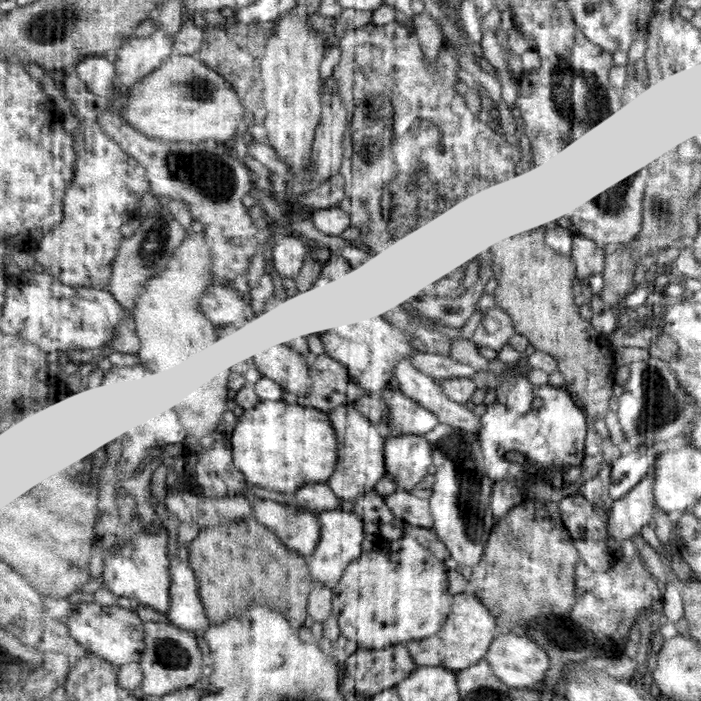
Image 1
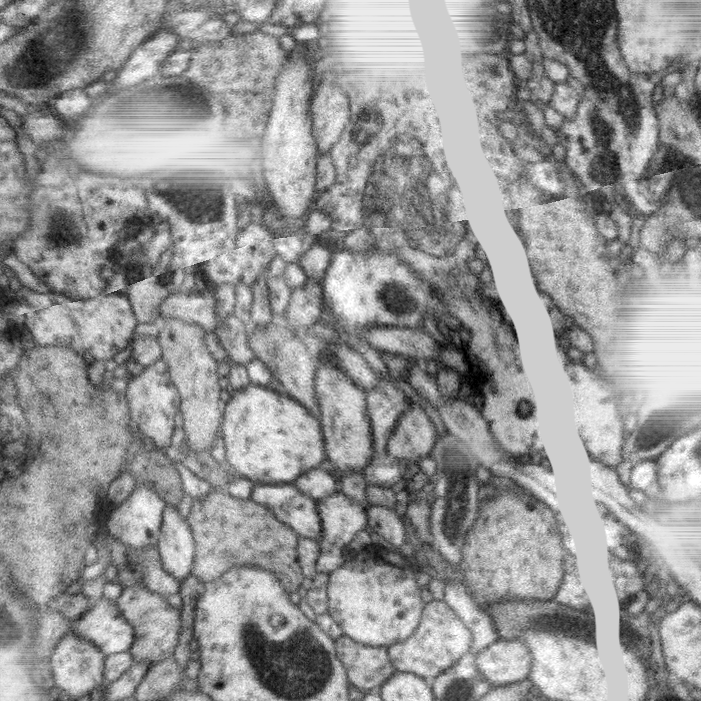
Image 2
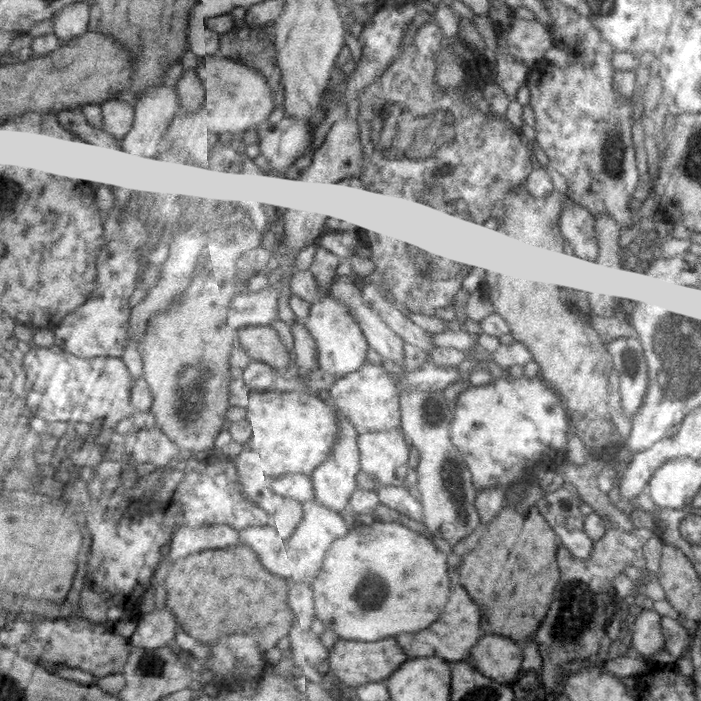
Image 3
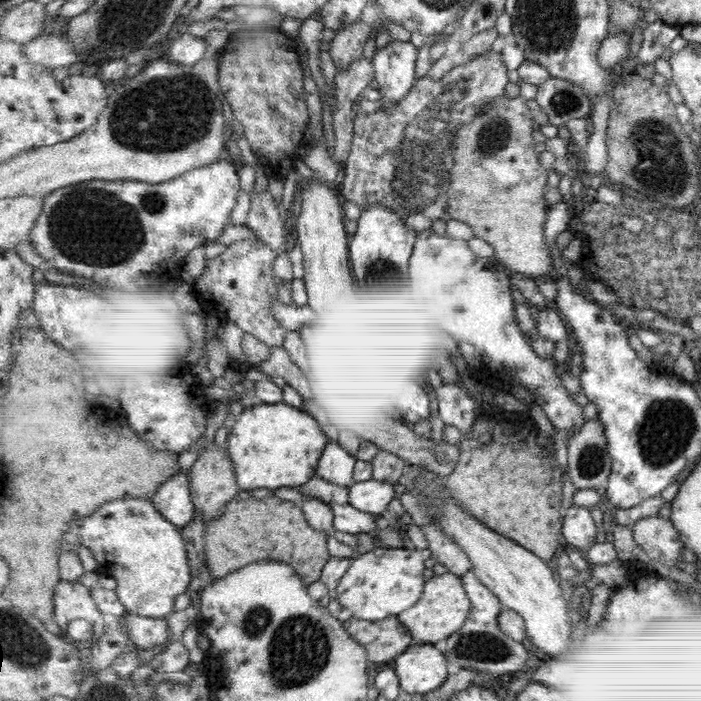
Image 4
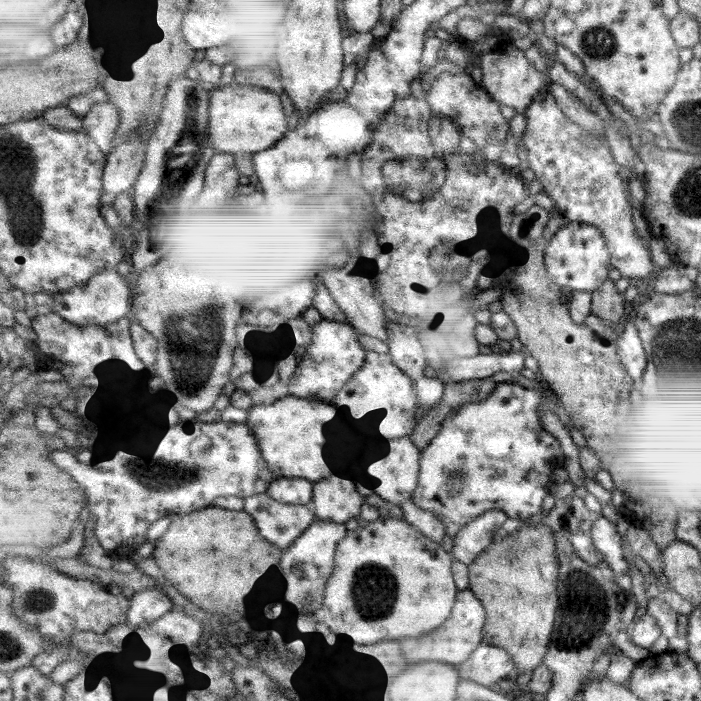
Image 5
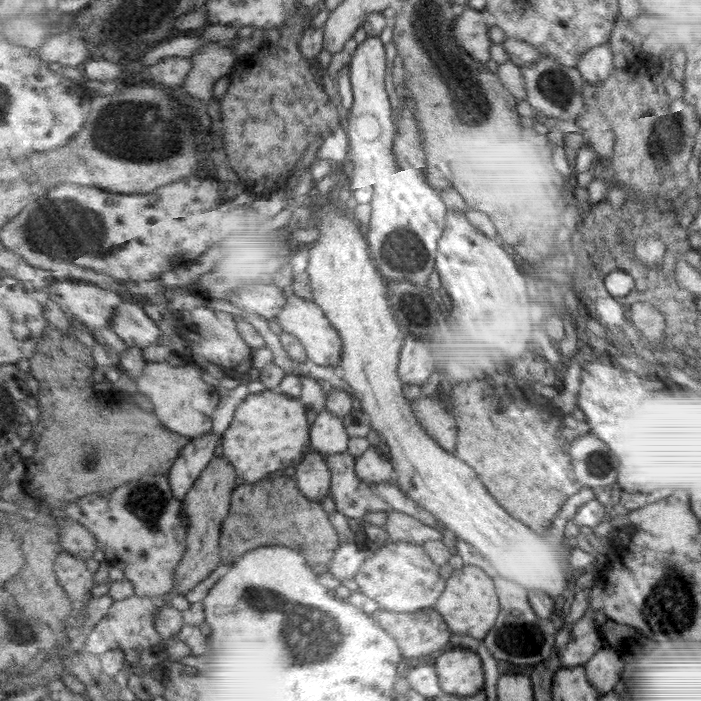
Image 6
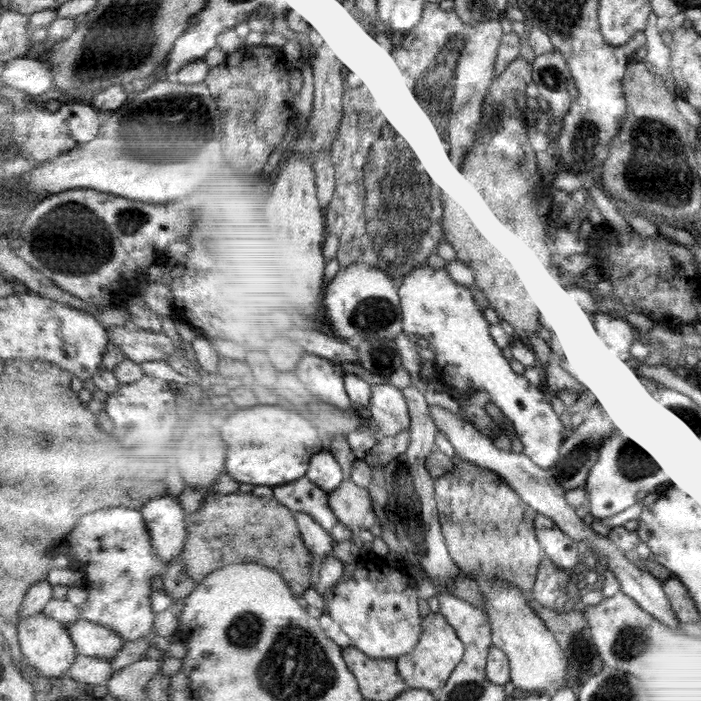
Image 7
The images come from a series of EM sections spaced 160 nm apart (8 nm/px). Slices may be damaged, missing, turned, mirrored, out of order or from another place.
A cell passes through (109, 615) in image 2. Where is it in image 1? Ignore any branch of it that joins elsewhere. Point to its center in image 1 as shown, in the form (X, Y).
(116, 633)

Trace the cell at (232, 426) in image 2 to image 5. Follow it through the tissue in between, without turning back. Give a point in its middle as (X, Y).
(303, 439)

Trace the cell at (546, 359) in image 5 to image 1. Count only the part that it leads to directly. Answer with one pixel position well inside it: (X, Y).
(536, 285)

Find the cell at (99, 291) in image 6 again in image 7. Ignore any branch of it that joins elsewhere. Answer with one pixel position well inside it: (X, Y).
(32, 326)

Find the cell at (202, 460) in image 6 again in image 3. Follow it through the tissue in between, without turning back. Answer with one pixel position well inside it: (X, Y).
(156, 631)

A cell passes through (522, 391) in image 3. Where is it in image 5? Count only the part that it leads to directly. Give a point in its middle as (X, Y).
(506, 462)

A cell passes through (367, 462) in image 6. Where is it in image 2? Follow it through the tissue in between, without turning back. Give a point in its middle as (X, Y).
(343, 519)

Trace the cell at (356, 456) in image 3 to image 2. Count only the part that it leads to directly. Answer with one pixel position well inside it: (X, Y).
(348, 426)

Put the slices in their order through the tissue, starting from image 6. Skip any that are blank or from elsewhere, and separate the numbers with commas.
6, 4, 7, 2, 1, 3, 5

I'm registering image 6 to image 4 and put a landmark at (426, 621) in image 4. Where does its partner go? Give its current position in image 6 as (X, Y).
(461, 617)

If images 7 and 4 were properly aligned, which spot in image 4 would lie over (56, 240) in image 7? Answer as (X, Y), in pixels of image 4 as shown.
(78, 227)

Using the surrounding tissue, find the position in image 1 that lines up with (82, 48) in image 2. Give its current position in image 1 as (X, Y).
(110, 8)

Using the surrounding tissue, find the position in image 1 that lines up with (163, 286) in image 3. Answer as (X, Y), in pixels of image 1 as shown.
(151, 225)

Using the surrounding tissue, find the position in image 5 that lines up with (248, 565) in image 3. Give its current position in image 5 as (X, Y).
(250, 527)

